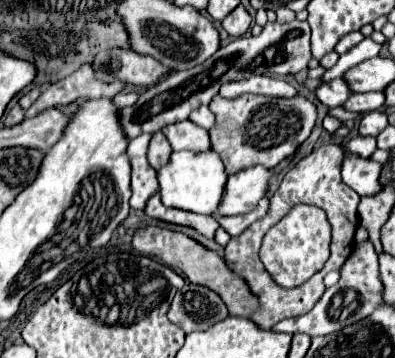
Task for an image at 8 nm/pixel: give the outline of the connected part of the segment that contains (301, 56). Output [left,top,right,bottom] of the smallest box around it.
[118,21,312,139]

